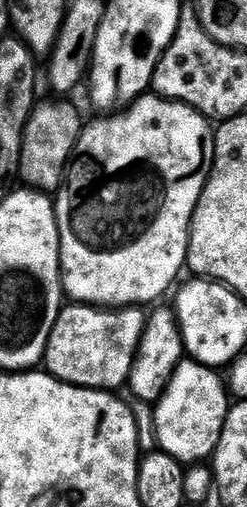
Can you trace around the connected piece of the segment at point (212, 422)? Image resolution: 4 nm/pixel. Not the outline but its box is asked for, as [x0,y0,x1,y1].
[153,357,231,465]

